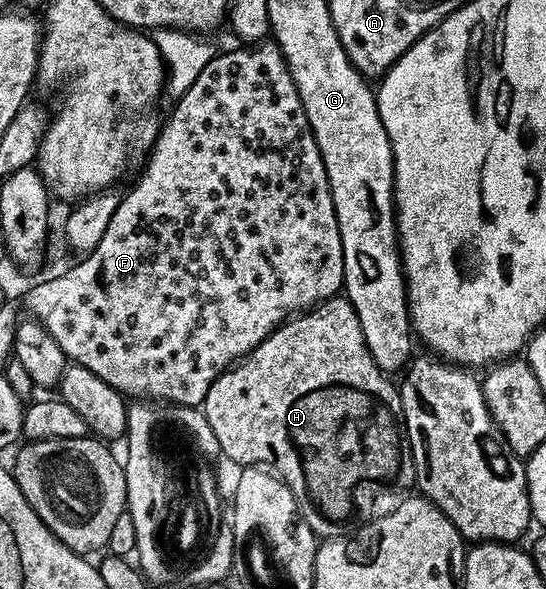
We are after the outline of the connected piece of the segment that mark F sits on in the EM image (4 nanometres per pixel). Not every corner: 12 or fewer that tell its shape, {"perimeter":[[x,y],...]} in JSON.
{"perimeter":[[274,42],[220,51],[95,249],[68,361],[202,405],[343,292]]}

